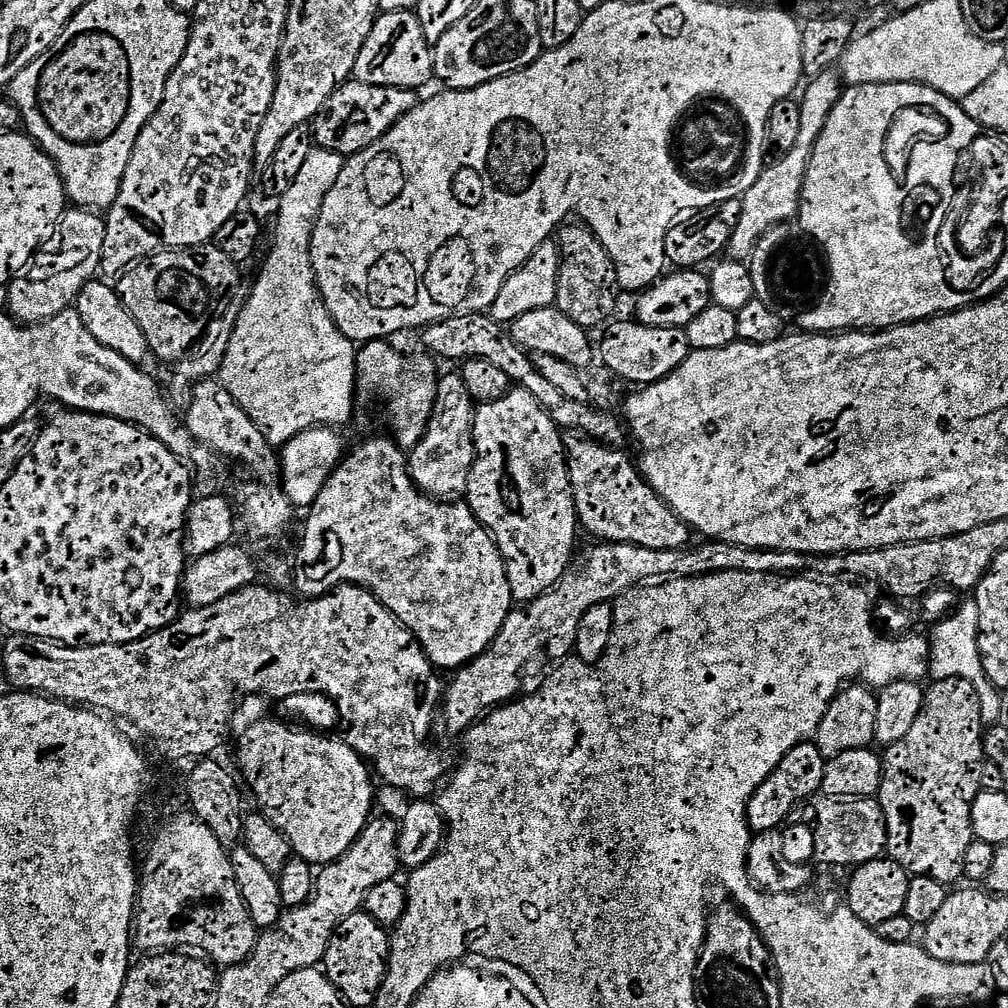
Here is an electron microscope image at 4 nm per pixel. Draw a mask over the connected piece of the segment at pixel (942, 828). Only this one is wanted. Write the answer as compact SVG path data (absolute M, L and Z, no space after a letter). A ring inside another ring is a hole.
M946 678L929 683L924 694L924 705L914 726L910 726L906 738L887 745L882 759L884 777L878 799L886 818L887 855L912 876L929 876L943 884L955 885L955 880L959 881L964 875L966 846L970 846L974 839L972 803L982 791L980 779L986 763L980 703L974 686L962 678Z

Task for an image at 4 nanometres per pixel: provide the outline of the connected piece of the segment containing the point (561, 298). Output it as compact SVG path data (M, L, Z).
M565 223L558 232L560 276L556 279L555 307L585 330L599 329L617 315L616 295L621 295L622 289L614 270L614 262L599 238L589 230L587 224L572 223Z

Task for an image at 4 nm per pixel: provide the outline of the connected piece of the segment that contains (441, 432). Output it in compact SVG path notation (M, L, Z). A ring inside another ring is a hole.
M463 375L439 377L436 405L428 420L426 434L410 452L410 471L417 487L433 498L456 498L467 493L468 476L476 461L474 418L477 405L470 390L466 390Z

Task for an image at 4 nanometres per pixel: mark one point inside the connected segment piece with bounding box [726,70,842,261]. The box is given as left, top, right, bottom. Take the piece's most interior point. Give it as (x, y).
(772, 199)

